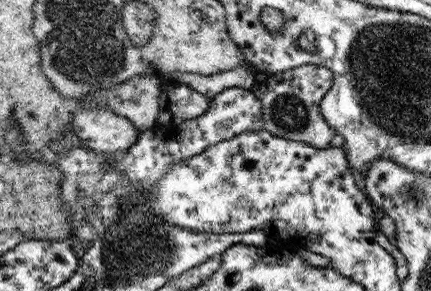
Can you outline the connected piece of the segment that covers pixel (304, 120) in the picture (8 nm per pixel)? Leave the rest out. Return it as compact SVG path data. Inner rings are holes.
M308 64L277 74L254 73L254 84L251 92L260 100L263 110L263 129L273 134L273 136L285 138L285 140L299 140L314 145L317 148L327 148L331 139L335 136L336 129L325 120L324 113L321 112L321 104L324 96L328 94L333 84L333 73L327 67Z

